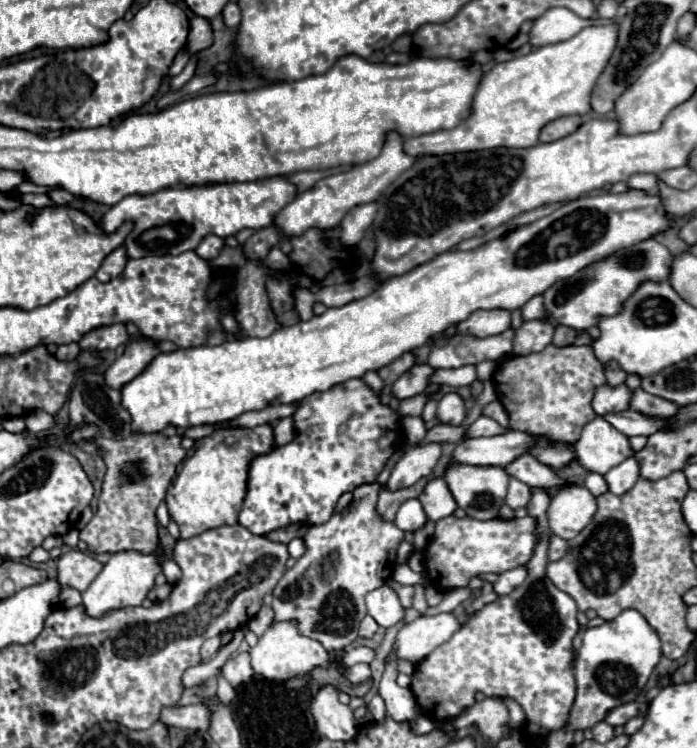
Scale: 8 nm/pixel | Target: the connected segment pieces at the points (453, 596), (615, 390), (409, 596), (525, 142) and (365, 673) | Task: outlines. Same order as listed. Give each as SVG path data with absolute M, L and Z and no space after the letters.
M467 587L455 589L455 591L451 591L449 595L445 595L445 597L443 597L443 601L441 601L437 607L429 607L427 615L437 615L437 613L443 613L443 611L453 611L461 601L469 599L471 595L473 595L473 591L471 591L471 589L467 589Z
M605 383L605 385L597 387L597 391L595 391L593 409L597 415L625 411L625 409L629 409L631 397L633 397L633 391L625 383L617 385L617 387L611 387Z
M389 581L389 585L395 589L395 593L399 595L401 599L401 605L403 607L411 607L411 601L413 601L413 587L411 585L399 585L397 581Z
M617 23L609 25L591 25L581 29L575 37L569 41L561 41L555 45L537 47L527 55L513 57L503 63L495 63L495 67L489 69L489 73L483 77L477 93L475 93L475 117L461 121L453 129L441 129L427 135L417 135L411 139L405 139L405 147L409 155L443 155L451 151L483 151L493 147L533 147L539 141L539 131L553 119L565 117L565 115L587 115L591 111L591 91L595 87L595 81L603 73L607 61L613 55L613 49L617 45Z
M357 663L357 665L353 665L353 667L347 669L347 679L351 683L355 683L355 685L367 681L369 677L371 677L371 669L369 669L367 663Z

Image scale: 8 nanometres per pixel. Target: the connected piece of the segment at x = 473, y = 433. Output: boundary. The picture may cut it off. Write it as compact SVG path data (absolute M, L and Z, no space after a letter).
M481 415L467 431L467 437L493 437L493 435L501 435L505 433L507 429L501 427L497 421L493 421L491 417L485 417Z

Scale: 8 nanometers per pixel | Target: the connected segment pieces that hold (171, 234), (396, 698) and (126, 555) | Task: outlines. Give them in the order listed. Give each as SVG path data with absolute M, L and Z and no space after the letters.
M265 177L247 183L209 183L199 187L169 187L155 195L129 195L111 207L101 219L101 227L113 233L125 221L133 221L135 227L125 239L127 257L139 259L143 255L179 255L195 249L207 235L229 237L241 229L269 227L275 215L295 199L297 187L287 177Z
M389 651L387 659L385 659L385 671L383 671L383 679L379 683L379 695L385 699L387 705L387 713L395 719L395 721L413 721L417 719L415 715L415 697L411 693L411 689L403 689L395 683L397 679L397 657L395 651Z
M117 551L111 553L109 561L103 565L95 581L83 591L83 605L91 617L99 617L105 611L119 607L137 607L147 597L149 589L155 585L155 577L161 573L161 561L157 553L141 551Z

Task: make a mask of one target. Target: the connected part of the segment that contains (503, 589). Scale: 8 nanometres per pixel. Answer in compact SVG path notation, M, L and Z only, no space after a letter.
M517 567L517 569L511 569L511 571L505 571L497 577L497 581L493 583L493 591L503 597L503 595L509 595L515 587L519 587L527 577L527 569L525 567Z

